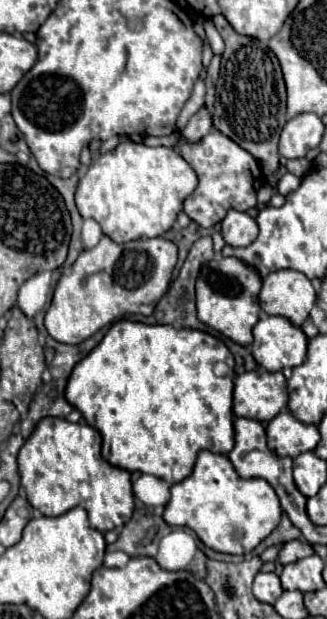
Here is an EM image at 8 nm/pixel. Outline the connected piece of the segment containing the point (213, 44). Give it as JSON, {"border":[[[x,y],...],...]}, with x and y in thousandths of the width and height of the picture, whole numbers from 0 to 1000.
{"border":[[[633,32],[624,39],[624,48],[633,58],[636,69],[657,89],[676,89],[685,82],[685,66],[664,50],[654,39]]]}

